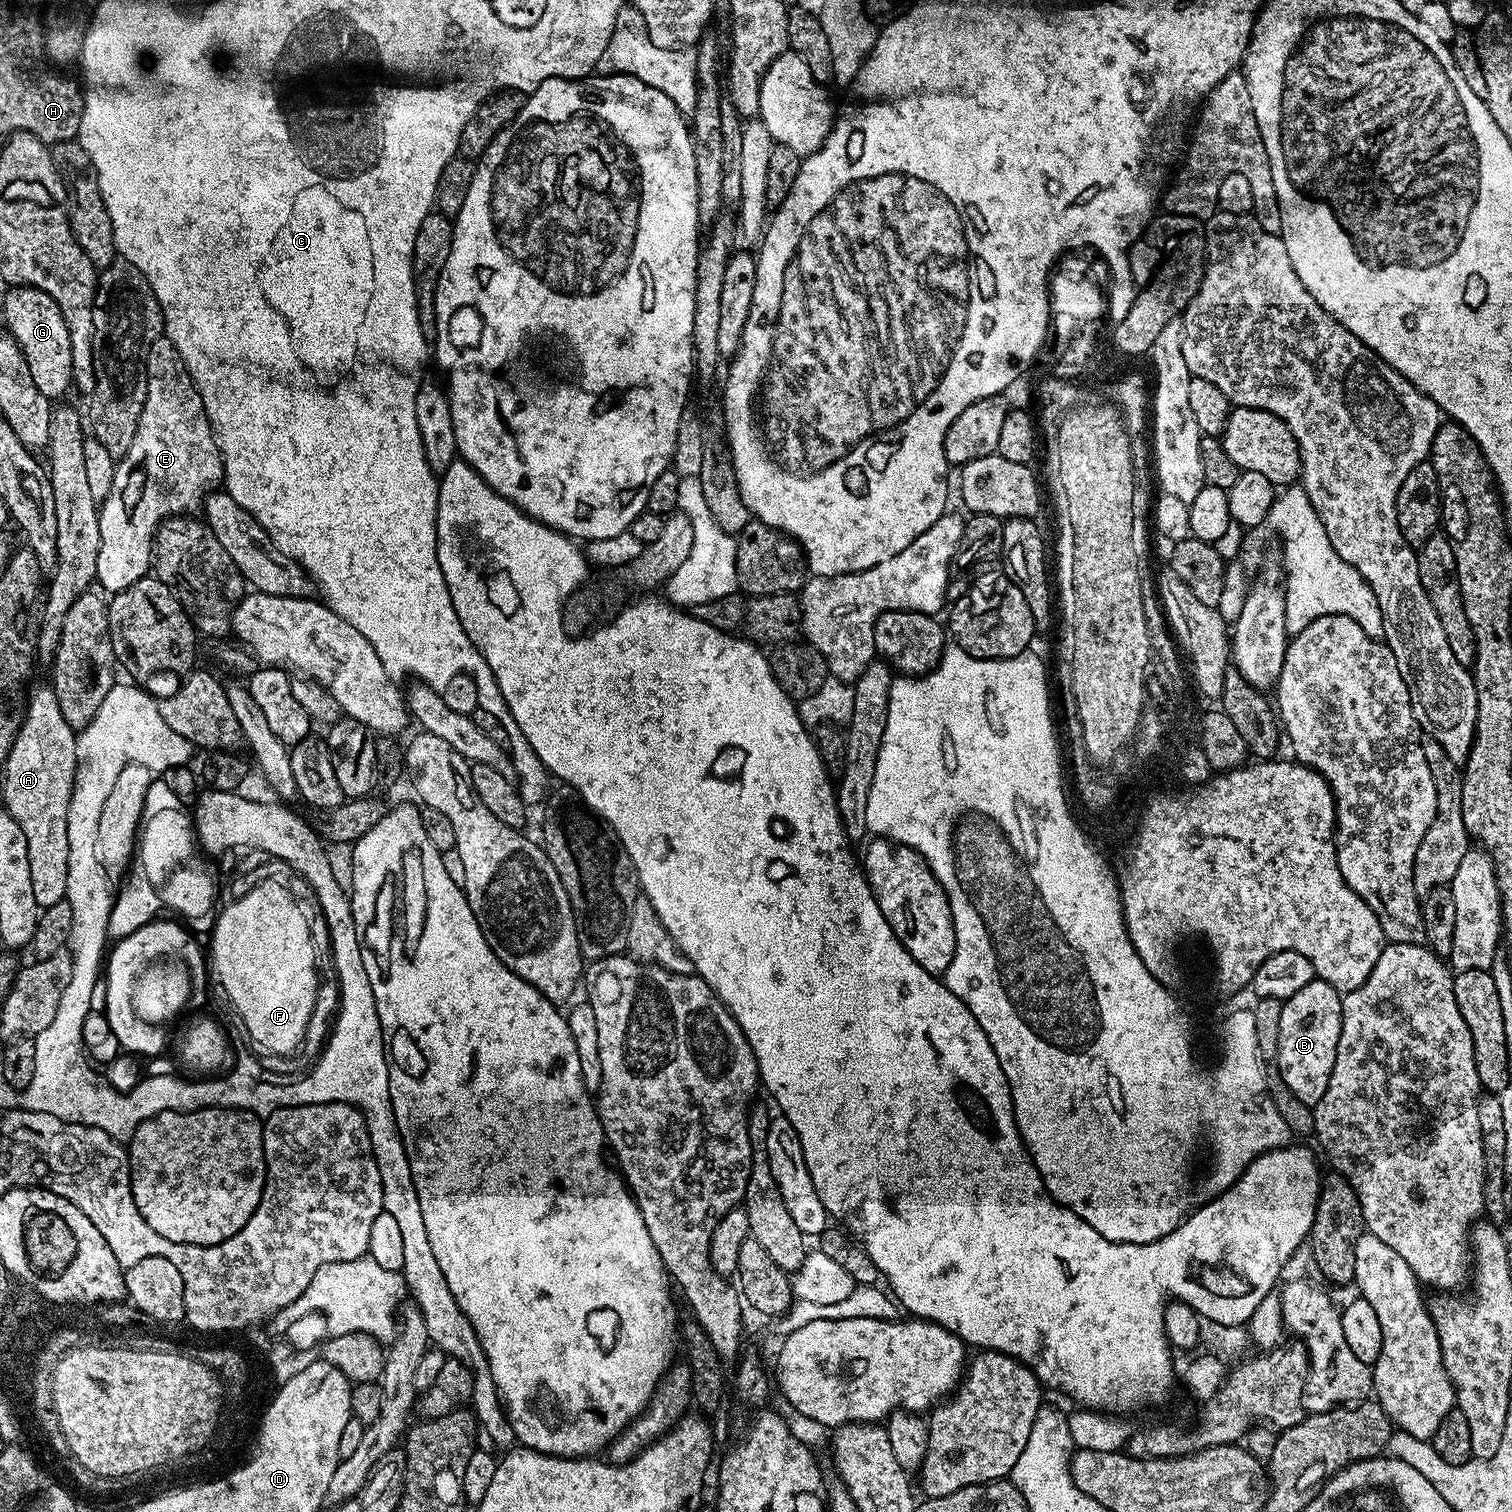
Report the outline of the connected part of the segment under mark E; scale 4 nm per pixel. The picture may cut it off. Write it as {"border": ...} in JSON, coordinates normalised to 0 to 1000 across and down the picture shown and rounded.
{"border":[[[104,224],[98,230],[98,257],[89,292],[86,292],[86,298],[77,304],[75,321],[73,321],[73,327],[65,334],[67,361],[65,362],[63,386],[67,386],[69,392],[76,393],[99,380],[102,373],[103,351],[106,347],[114,341],[129,339],[127,338],[134,334],[138,325],[146,322],[147,317],[146,296],[140,287],[134,263],[113,225]]]}

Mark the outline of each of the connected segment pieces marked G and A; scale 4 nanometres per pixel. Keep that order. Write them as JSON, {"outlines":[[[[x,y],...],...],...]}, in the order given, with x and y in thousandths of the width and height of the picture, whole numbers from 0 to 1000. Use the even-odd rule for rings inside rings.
{"outlines":[[[[8,189],[3,196],[3,214],[5,222],[12,226],[15,234],[17,237],[17,242],[20,242],[20,250],[25,258],[32,265],[39,265],[42,259],[48,256],[46,218],[44,218],[44,210],[41,210],[41,205],[30,194],[24,190]]],[[[34,454],[24,455],[17,463],[16,469],[16,478],[14,479],[12,485],[9,488],[9,493],[7,496],[5,503],[2,503],[3,508],[3,532],[2,534],[15,546],[15,552],[17,552],[17,560],[20,562],[20,583],[22,586],[22,597],[25,597],[27,601],[36,599],[36,597],[43,595],[44,579],[44,544],[44,537],[48,530],[48,519],[50,518],[50,488],[51,485],[45,479],[44,475],[41,475],[41,470],[38,467],[37,456]]]]}

